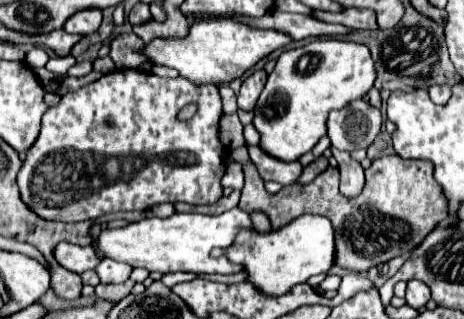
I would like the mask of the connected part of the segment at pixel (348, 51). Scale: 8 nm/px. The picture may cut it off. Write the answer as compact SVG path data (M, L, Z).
M314 40L280 54L274 72L254 108L254 128L260 134L260 148L282 162L294 162L310 152L326 134L326 118L332 110L344 108L348 100L362 98L376 80L368 48L356 42Z

